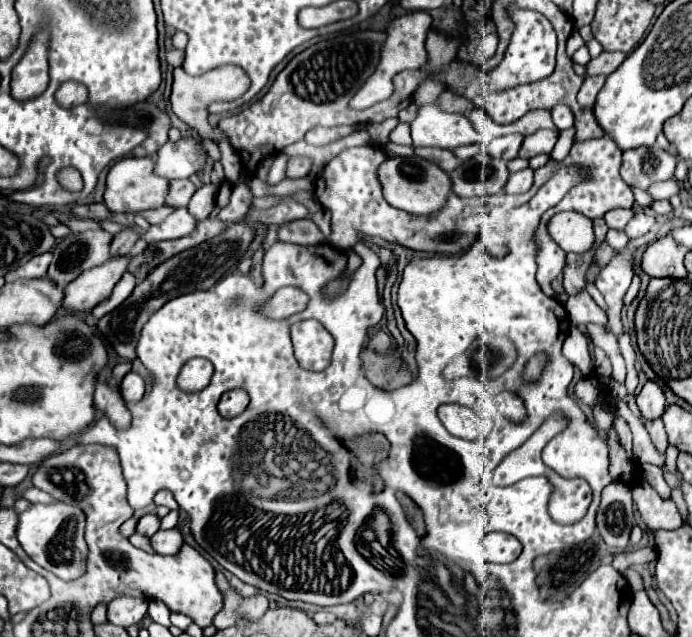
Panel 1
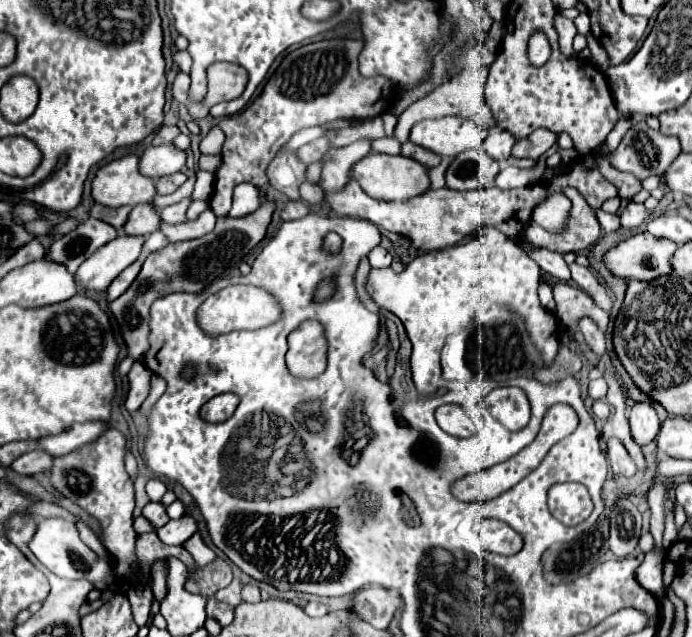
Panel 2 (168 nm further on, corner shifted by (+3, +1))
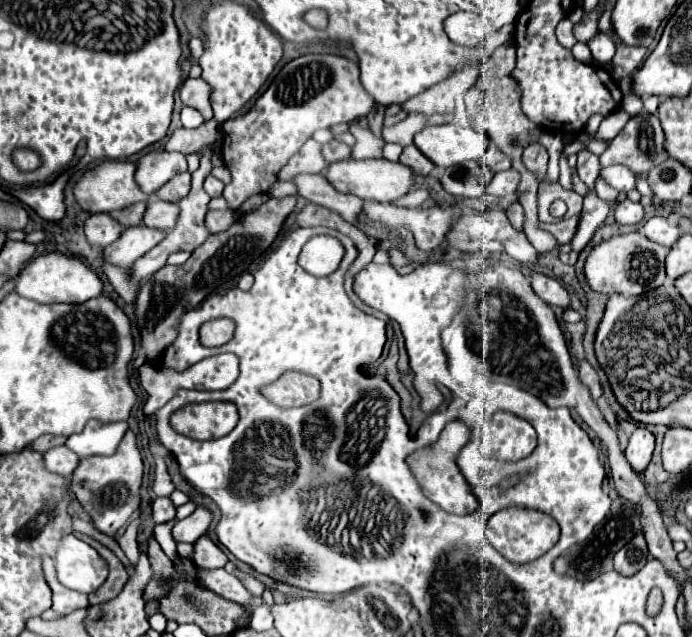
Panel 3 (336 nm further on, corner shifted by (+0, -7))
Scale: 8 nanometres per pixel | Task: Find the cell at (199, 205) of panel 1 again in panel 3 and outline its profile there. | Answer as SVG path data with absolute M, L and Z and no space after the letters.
M207 176L205 178L205 192L211 196L211 198L219 198L221 194L223 194L223 182L221 180L217 180L217 178L213 178L213 176Z

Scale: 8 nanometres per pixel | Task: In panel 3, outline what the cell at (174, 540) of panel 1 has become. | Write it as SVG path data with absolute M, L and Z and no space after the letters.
M199 506L191 516L187 516L181 522L175 522L171 536L175 542L189 542L193 544L199 536L203 536L207 532L211 524L211 512L203 506Z

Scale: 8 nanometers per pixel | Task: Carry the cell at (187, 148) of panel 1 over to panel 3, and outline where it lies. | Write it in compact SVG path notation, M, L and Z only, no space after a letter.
M153 150L139 160L135 180L143 192L155 194L165 182L181 172L187 172L187 160L183 154Z

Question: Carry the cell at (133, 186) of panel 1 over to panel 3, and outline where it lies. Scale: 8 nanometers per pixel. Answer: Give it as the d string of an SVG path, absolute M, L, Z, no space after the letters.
M105 160L97 168L85 172L81 180L75 184L75 198L79 206L91 214L99 212L113 212L113 210L123 210L131 204L137 202L149 202L149 194L145 194L137 182L135 182L135 170L137 166L133 162L117 162L117 160Z

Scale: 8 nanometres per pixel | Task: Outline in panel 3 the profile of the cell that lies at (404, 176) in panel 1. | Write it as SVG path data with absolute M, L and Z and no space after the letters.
M383 158L335 162L327 168L325 178L339 192L353 194L353 196L359 196L361 200L373 200L373 202L395 202L415 188L415 174L413 174L411 168L407 168L401 162L389 162L389 160L383 160Z

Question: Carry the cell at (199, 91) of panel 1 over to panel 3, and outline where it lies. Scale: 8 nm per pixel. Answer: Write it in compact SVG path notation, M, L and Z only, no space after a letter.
M187 78L179 88L179 98L185 106L191 106L203 114L205 120L213 118L211 110L211 92L213 88L203 78Z

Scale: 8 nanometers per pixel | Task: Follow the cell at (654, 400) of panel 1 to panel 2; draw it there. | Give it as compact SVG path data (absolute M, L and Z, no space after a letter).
M644 402L634 404L630 412L630 432L632 432L634 442L638 446L646 446L656 438L658 430L660 430L660 422L654 408Z

